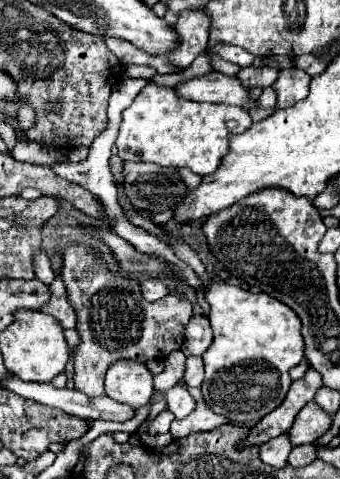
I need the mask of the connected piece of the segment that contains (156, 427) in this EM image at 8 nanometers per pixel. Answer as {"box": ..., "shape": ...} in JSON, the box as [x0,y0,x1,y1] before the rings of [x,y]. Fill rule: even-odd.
{"box":[146,410,174,436],"shape":[[[168,410],[160,412],[160,414],[158,414],[156,418],[152,418],[152,420],[146,420],[146,422],[148,422],[148,434],[154,436],[154,434],[164,434],[164,432],[168,432],[172,420],[174,420],[174,414],[168,412]]]}

